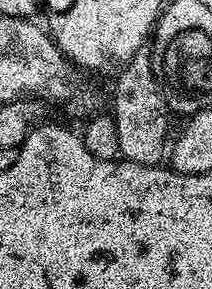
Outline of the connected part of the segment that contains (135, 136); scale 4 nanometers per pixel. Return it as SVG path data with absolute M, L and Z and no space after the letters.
M141 50L130 62L118 69L115 78L115 109L113 109L113 115L115 117L115 125L117 126L117 142L119 143L120 157L134 164L158 165L162 161L159 160L162 156L164 159L165 149L169 144L169 136L167 140L167 116L169 117L169 109L164 89L161 87L159 77L156 76L151 65L150 55L146 51Z

